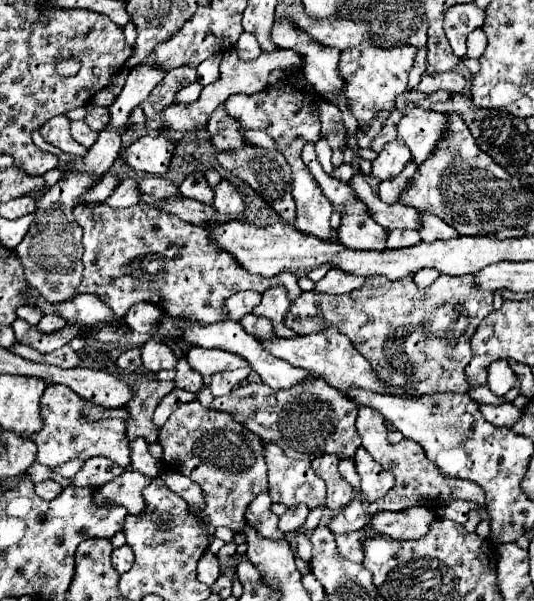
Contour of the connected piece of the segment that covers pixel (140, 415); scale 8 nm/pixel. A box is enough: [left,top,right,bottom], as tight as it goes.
[123,381,174,444]

